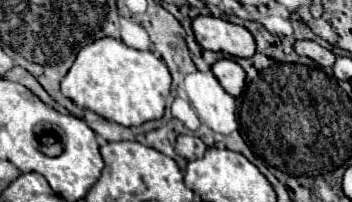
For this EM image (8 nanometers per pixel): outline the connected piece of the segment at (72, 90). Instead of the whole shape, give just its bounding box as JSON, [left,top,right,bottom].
[61,37,171,127]

